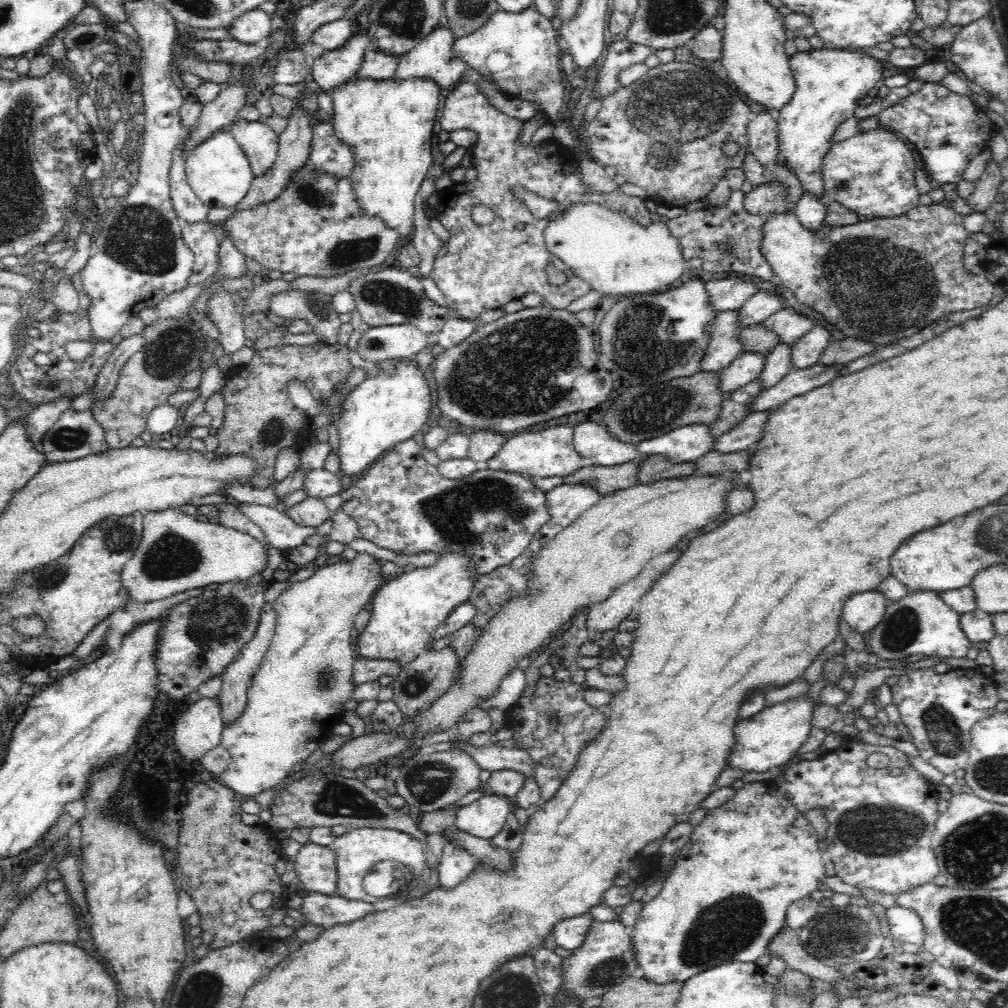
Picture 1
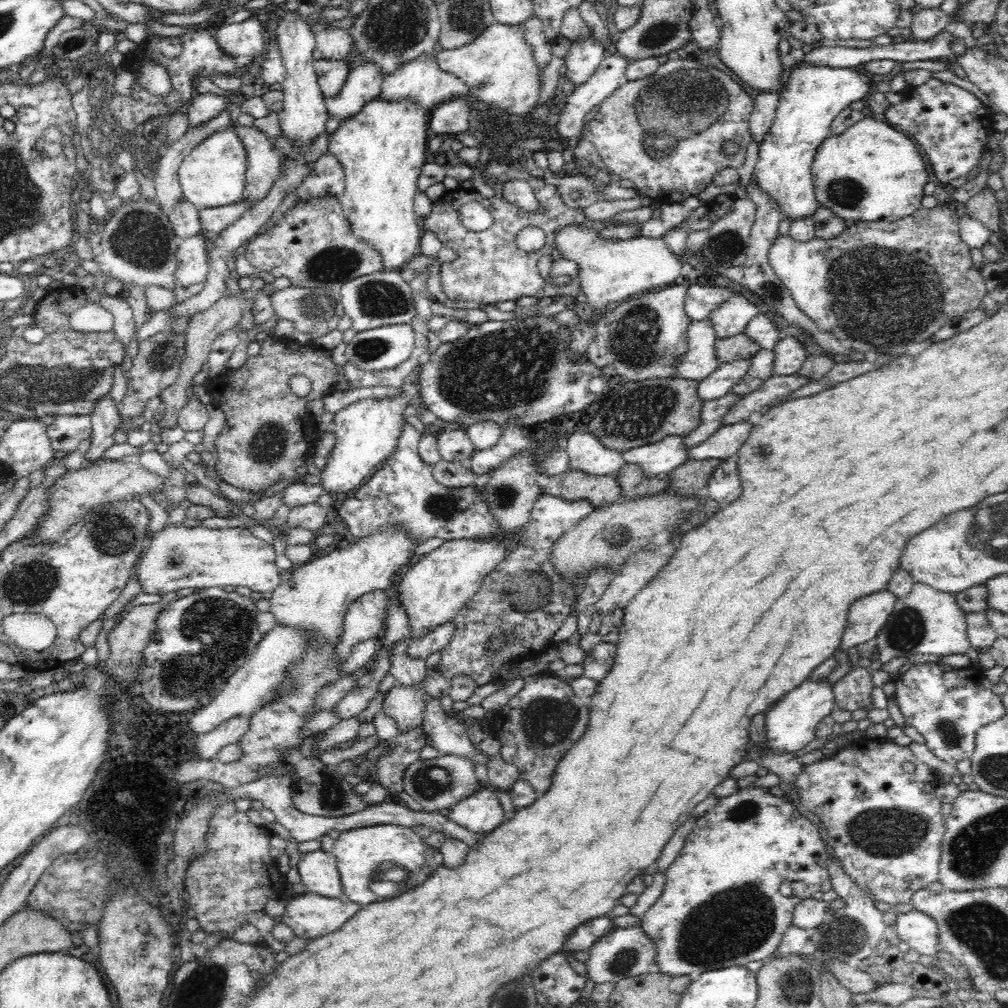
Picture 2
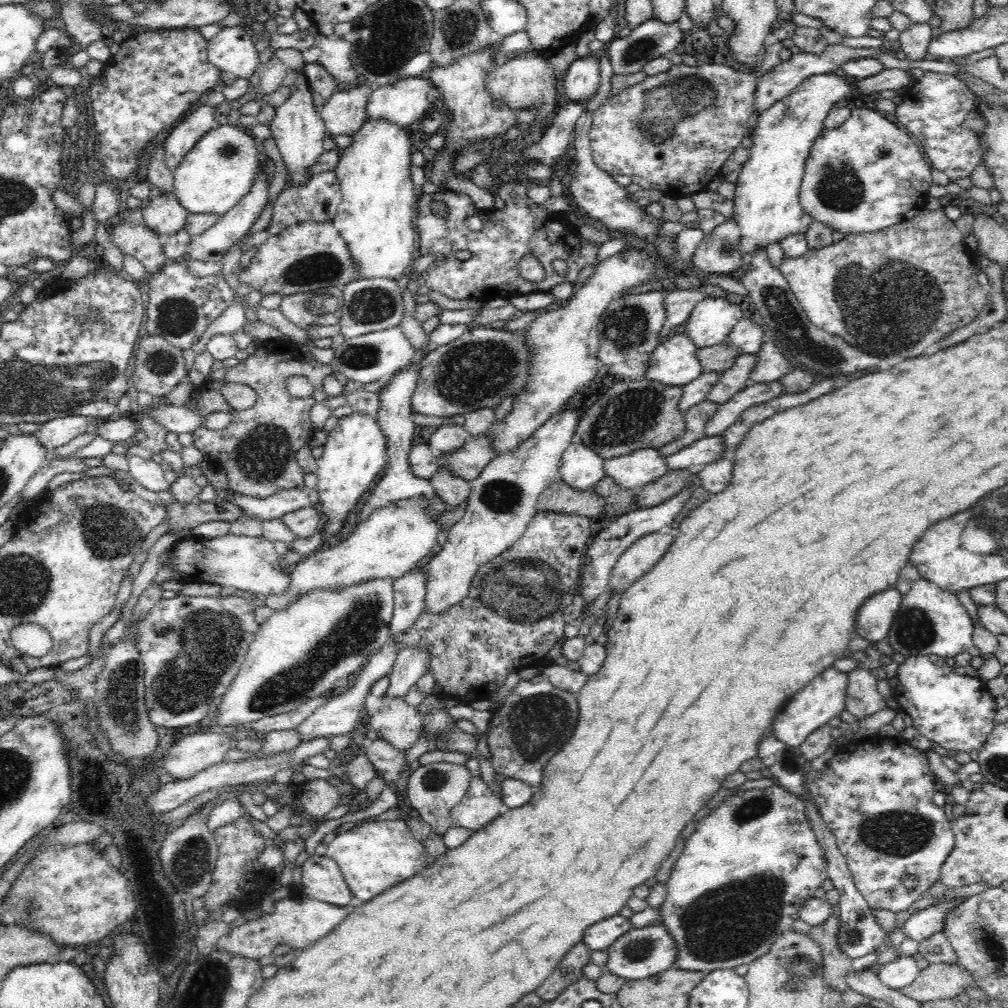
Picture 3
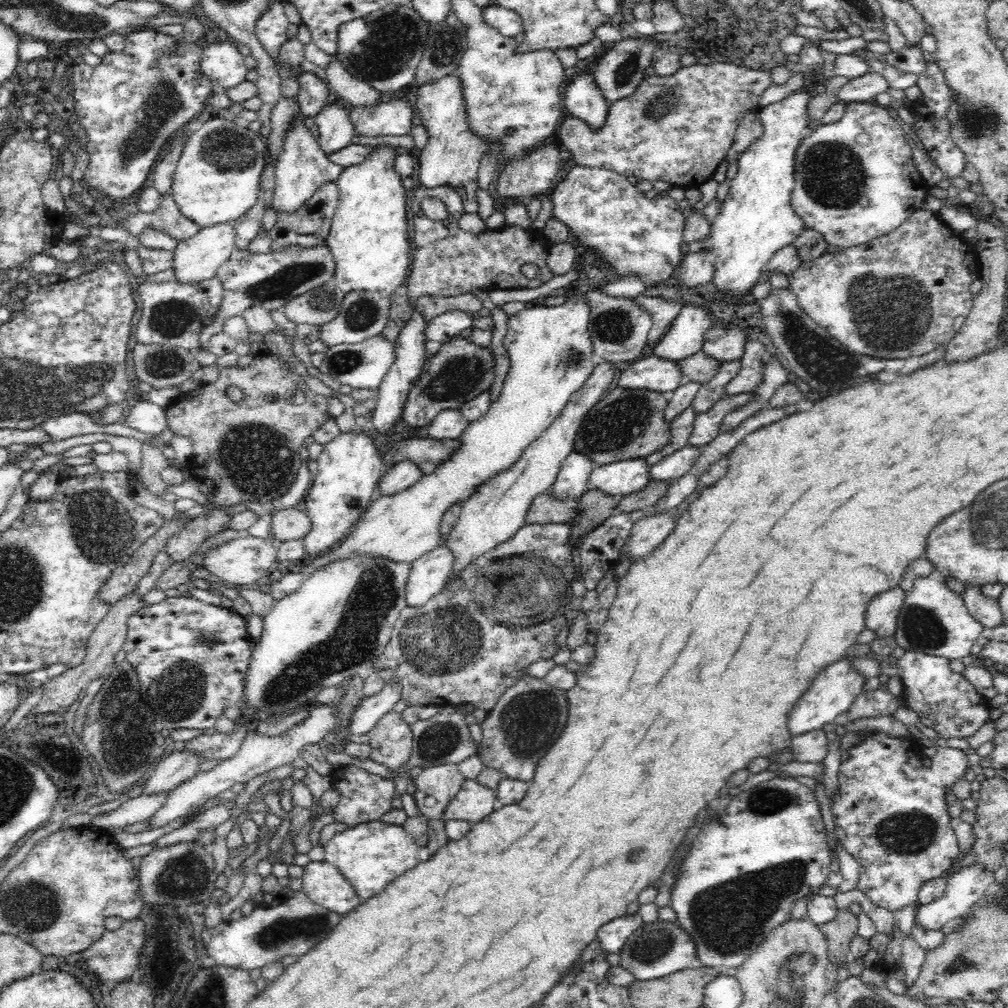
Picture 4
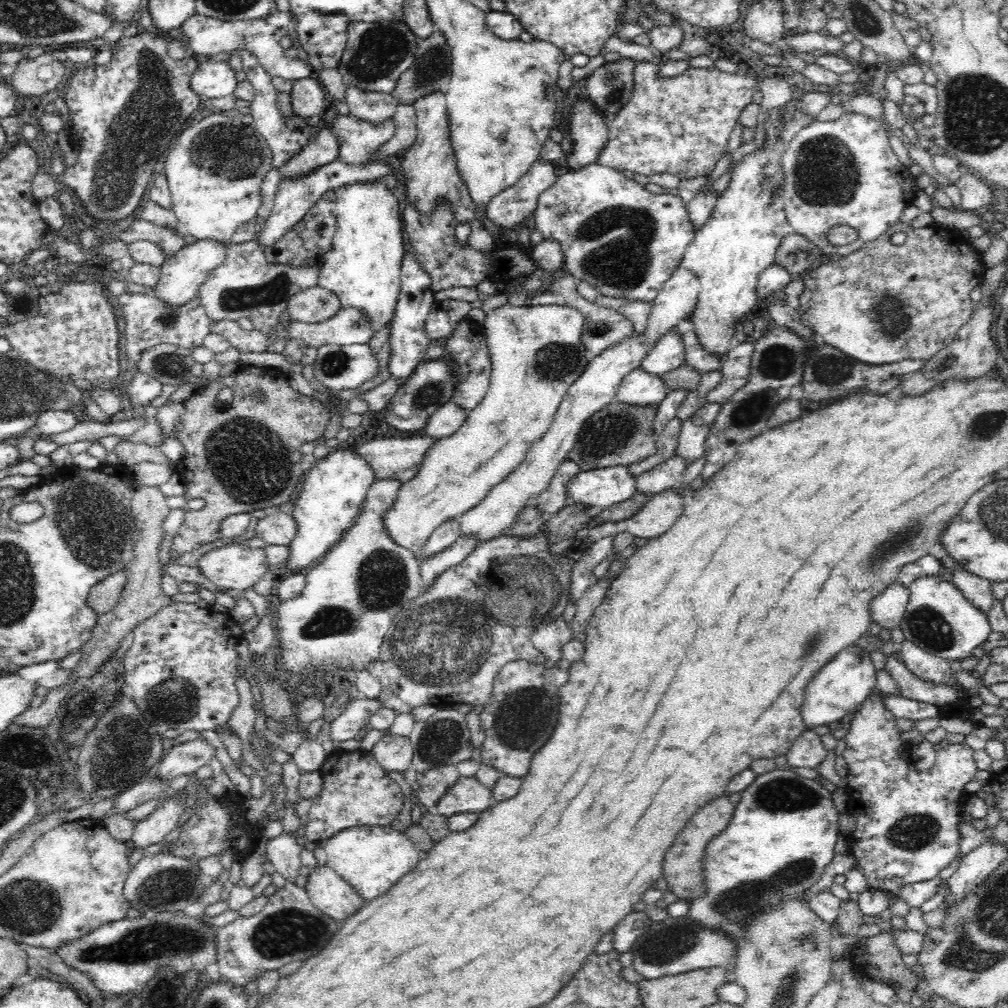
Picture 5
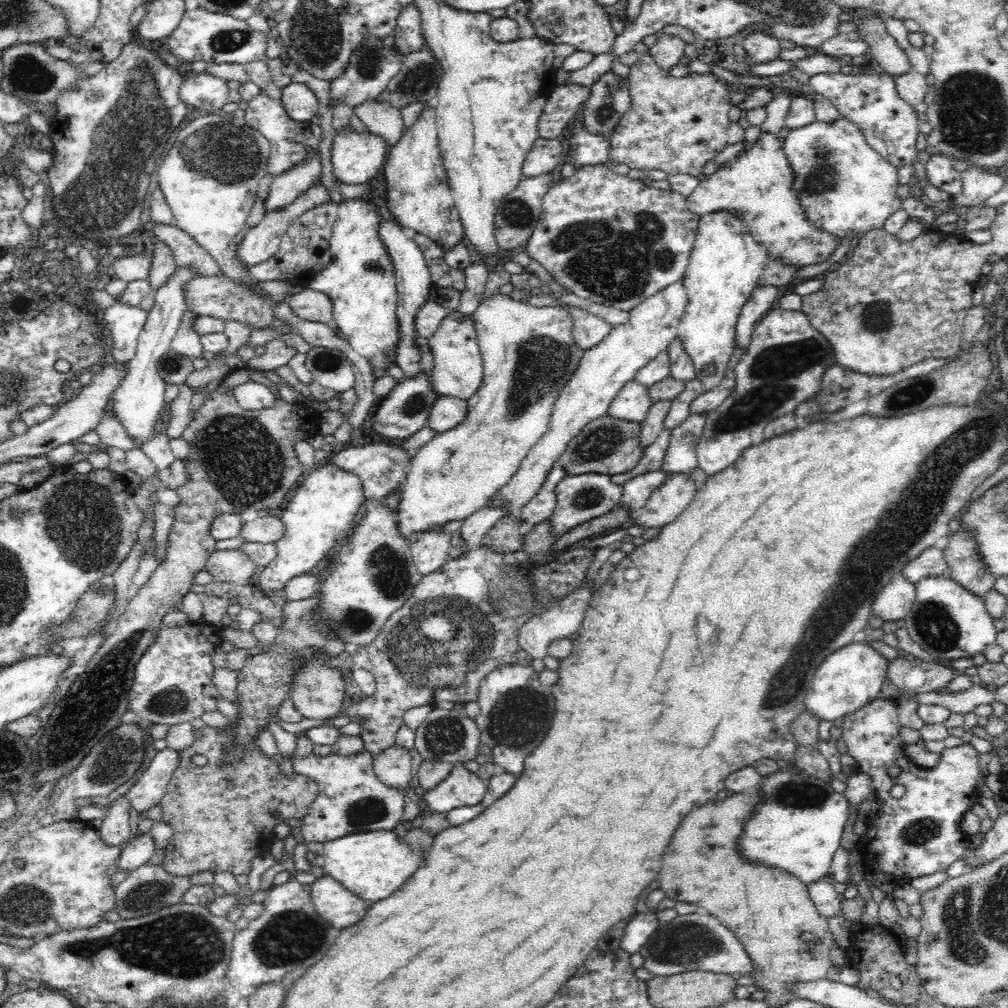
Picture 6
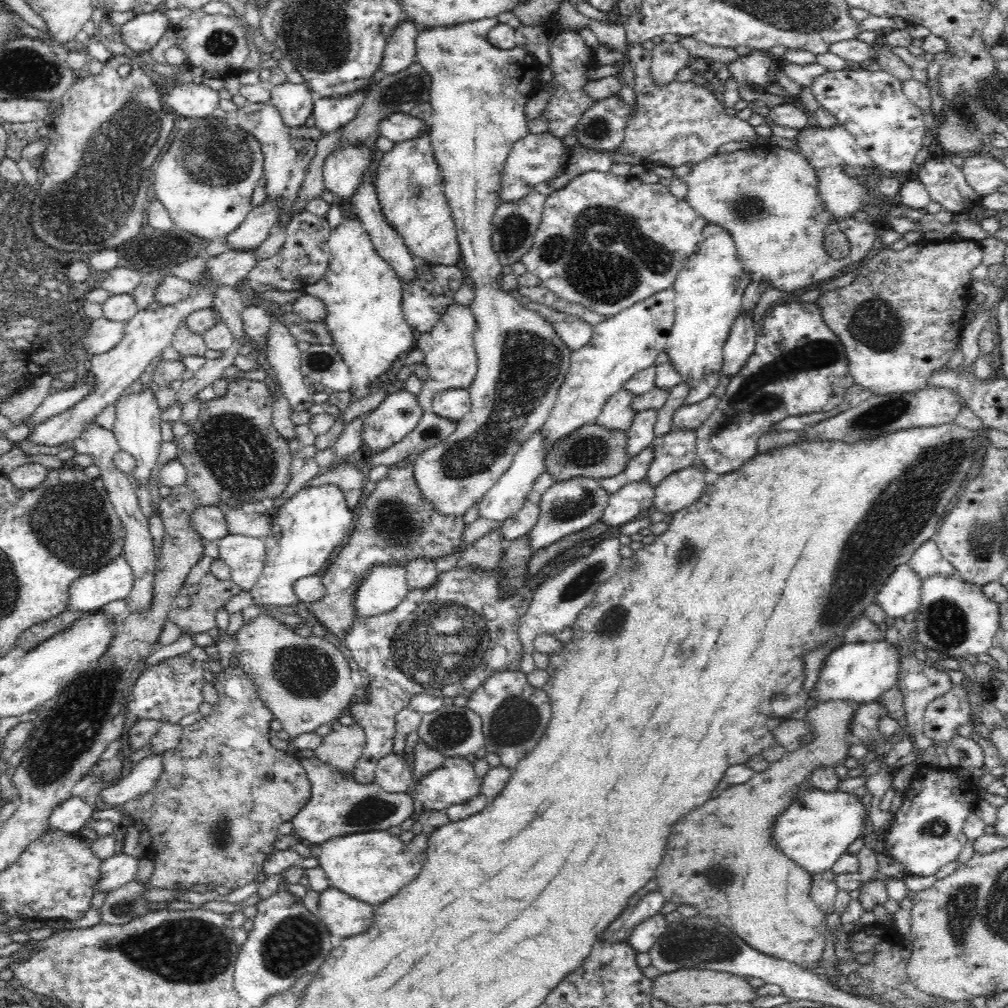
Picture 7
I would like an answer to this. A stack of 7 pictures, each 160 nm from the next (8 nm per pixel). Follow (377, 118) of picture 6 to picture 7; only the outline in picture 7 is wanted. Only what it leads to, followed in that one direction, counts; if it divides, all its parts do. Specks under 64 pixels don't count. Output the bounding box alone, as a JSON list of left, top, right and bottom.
[379,112,429,142]

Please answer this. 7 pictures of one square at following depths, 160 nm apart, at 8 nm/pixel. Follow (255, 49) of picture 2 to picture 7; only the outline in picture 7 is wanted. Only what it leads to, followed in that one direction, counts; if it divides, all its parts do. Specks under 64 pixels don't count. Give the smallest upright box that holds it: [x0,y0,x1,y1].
[164,81,220,117]

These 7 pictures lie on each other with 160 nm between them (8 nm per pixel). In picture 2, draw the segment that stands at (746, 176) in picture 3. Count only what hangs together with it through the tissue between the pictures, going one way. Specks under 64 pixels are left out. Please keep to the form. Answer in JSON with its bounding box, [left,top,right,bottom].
[752,62,872,221]

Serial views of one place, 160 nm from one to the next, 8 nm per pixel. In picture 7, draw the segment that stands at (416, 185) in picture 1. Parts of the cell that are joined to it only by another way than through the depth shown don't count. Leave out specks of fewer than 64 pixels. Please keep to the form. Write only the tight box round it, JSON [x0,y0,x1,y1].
[303,218,417,401]

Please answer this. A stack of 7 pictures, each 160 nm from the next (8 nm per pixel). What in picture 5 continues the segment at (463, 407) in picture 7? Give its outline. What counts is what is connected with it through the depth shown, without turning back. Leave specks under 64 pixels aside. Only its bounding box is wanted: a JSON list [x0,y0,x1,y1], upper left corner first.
[423,402,466,439]

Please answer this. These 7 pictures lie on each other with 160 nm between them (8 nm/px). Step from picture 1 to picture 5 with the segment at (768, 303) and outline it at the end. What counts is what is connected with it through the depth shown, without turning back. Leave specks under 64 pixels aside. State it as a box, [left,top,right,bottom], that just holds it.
[640,327,684,377]

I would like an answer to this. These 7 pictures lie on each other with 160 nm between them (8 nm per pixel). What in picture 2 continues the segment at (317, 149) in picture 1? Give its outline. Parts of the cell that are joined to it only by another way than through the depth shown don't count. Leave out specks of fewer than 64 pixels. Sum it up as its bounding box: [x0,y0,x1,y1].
[296,153,345,203]

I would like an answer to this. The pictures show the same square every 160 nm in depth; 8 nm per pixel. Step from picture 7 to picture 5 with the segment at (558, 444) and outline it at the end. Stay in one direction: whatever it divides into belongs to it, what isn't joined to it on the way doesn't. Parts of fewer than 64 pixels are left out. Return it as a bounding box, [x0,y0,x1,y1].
[568,400,656,471]

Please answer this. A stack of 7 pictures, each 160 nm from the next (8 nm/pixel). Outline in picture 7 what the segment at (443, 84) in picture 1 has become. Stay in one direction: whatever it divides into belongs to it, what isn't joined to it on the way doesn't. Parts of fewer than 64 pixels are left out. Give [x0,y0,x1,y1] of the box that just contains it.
[324,145,372,200]

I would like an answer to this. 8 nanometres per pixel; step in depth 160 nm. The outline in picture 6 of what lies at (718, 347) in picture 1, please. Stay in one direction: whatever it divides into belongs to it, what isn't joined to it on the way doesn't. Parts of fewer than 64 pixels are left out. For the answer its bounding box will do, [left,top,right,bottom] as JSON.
[608,380,652,422]

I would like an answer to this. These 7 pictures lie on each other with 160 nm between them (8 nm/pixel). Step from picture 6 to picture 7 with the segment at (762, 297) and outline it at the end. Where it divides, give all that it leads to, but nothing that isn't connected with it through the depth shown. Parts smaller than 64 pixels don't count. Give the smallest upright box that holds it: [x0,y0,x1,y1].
[722,310,756,381]

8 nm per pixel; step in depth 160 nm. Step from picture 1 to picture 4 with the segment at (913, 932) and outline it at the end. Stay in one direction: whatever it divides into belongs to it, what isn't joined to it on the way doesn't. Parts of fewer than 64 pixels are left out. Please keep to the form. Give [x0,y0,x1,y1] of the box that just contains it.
[914,865,995,930]

